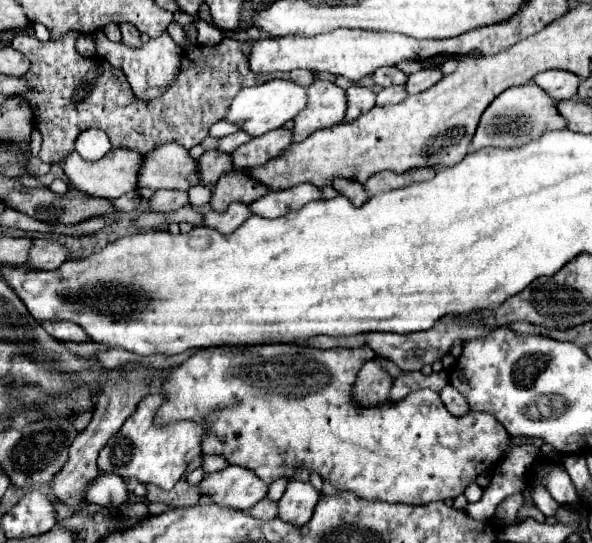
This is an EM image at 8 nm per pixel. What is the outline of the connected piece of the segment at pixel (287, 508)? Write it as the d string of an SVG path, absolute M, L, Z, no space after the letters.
M292 480L284 496L278 500L278 518L296 526L304 526L312 518L318 498L320 492L316 492L310 482Z

